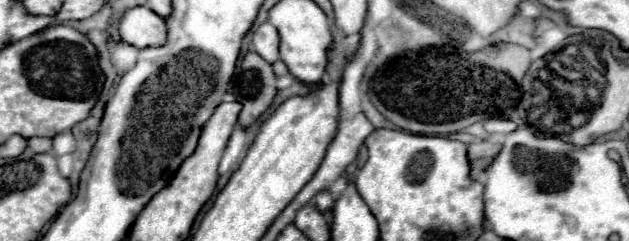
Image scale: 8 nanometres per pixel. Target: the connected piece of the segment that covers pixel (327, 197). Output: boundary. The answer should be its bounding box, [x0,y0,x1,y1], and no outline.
[314,191,334,213]

